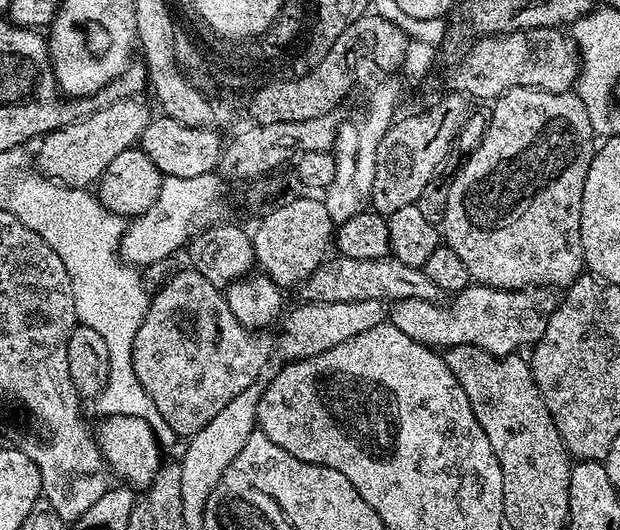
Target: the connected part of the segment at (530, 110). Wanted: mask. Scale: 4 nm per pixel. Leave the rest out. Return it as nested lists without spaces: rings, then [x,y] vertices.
[[[512,88],[509,92],[504,92],[497,96],[491,105],[492,117],[489,115],[486,120],[486,127],[483,129],[482,135],[479,137],[476,149],[472,152],[472,157],[465,162],[460,168],[460,173],[452,180],[452,185],[447,185],[448,197],[446,198],[446,210],[444,211],[444,222],[442,225],[442,240],[447,247],[454,250],[454,254],[458,254],[458,258],[462,258],[462,263],[466,265],[466,270],[470,270],[473,281],[478,284],[485,284],[487,288],[550,288],[553,290],[567,289],[569,284],[573,284],[575,280],[585,271],[584,251],[582,250],[582,234],[580,233],[580,223],[582,222],[582,190],[586,186],[586,174],[590,170],[590,162],[598,147],[598,137],[590,126],[590,114],[586,114],[586,106],[582,102],[582,98],[576,95],[575,91],[567,92],[543,92],[540,88]]]

